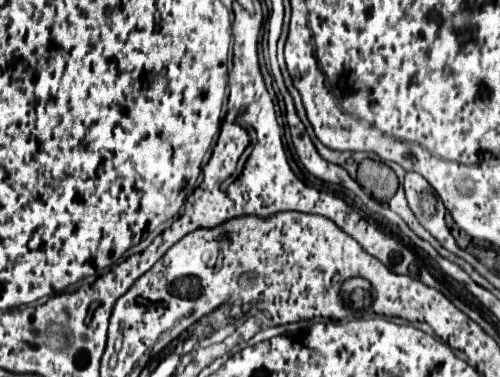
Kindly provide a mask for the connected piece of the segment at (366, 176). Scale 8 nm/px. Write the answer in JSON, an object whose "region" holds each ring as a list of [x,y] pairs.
{"region":[[[363,160],[357,170],[357,182],[379,202],[387,202],[397,192],[397,174],[381,160]]]}

